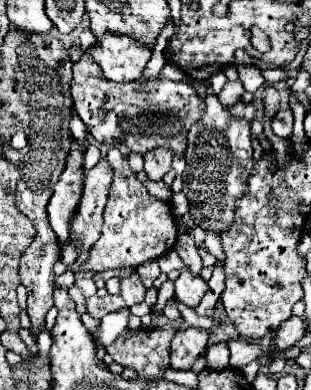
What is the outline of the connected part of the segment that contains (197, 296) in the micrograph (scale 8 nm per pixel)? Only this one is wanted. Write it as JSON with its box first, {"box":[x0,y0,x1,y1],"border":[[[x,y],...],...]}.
{"box":[174,269,208,309],"border":[[[182,269],[180,277],[174,281],[174,289],[174,297],[194,309],[200,303],[202,295],[208,291],[208,285],[200,275],[192,275],[188,269]]]}

